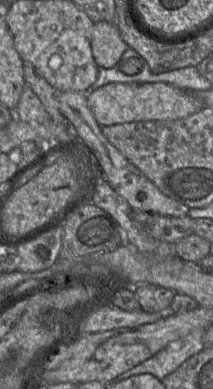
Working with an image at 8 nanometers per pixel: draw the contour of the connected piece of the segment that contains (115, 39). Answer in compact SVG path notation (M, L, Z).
M94 22L91 50L99 68L118 66L127 48L128 45L123 41L115 22Z

